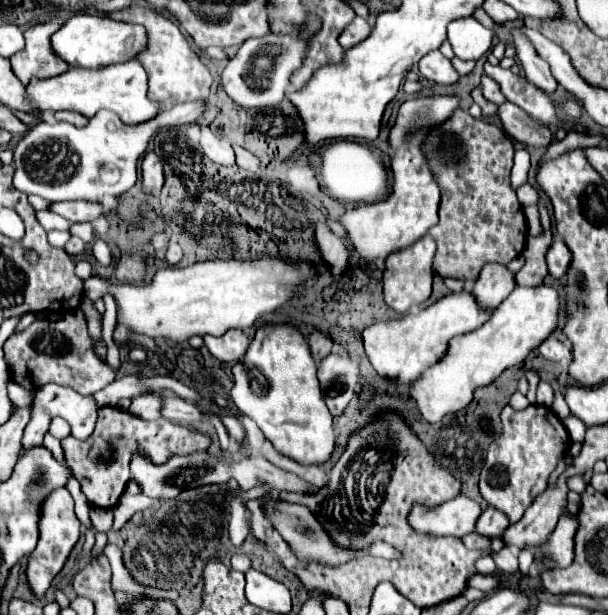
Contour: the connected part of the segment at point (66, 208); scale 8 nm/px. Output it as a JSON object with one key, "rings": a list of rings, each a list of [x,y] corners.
{"rings":[[[62,201],[62,203],[52,203],[50,211],[66,217],[72,223],[94,221],[100,215],[104,215],[102,205],[100,203],[90,203],[90,201]]]}

